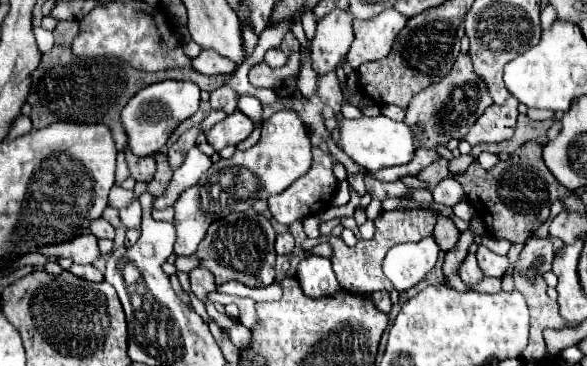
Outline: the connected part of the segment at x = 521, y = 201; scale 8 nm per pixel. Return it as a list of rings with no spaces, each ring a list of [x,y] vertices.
[[[541,136],[537,140],[529,140],[521,148],[517,148],[507,162],[499,162],[491,170],[481,168],[481,164],[475,160],[471,166],[461,174],[451,174],[449,160],[439,158],[431,162],[427,168],[419,172],[419,178],[429,182],[429,188],[433,190],[439,180],[447,176],[457,176],[461,182],[469,204],[477,210],[477,214],[485,214],[485,226],[487,232],[495,238],[511,238],[511,240],[525,240],[527,236],[535,234],[535,230],[549,218],[551,204],[555,200],[563,200],[569,196],[565,186],[553,178],[549,168],[543,162],[541,150],[547,144],[547,136]]]

